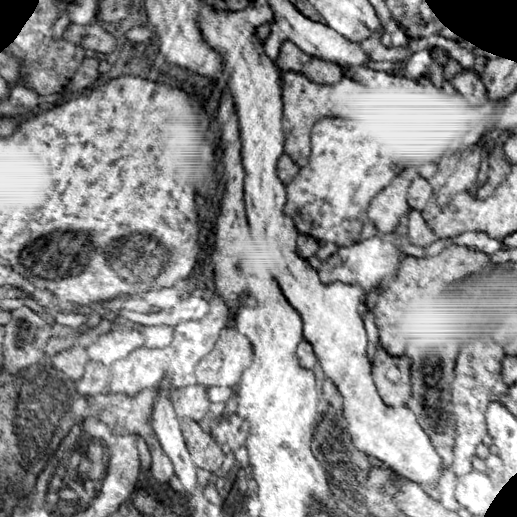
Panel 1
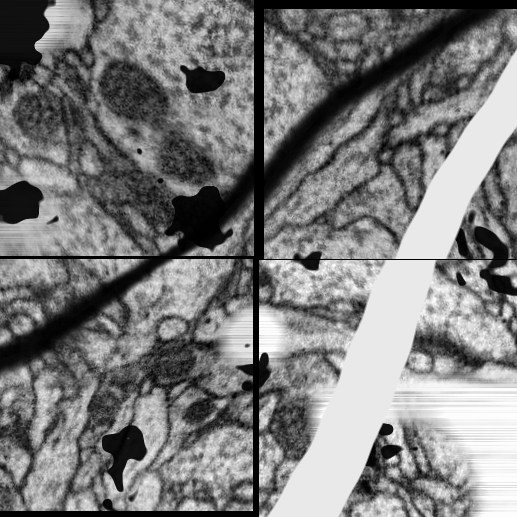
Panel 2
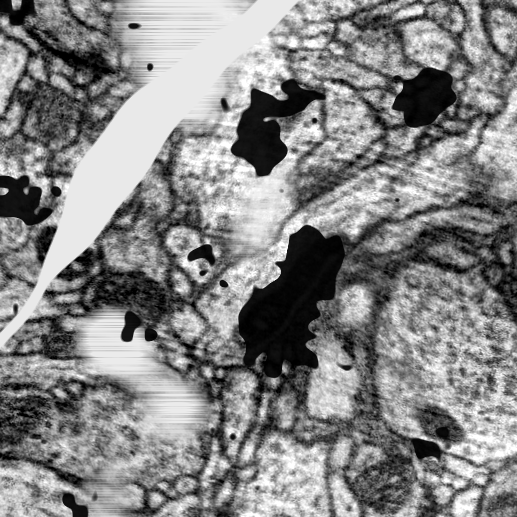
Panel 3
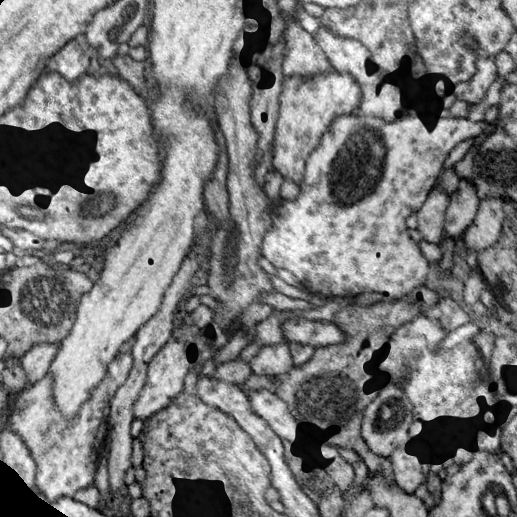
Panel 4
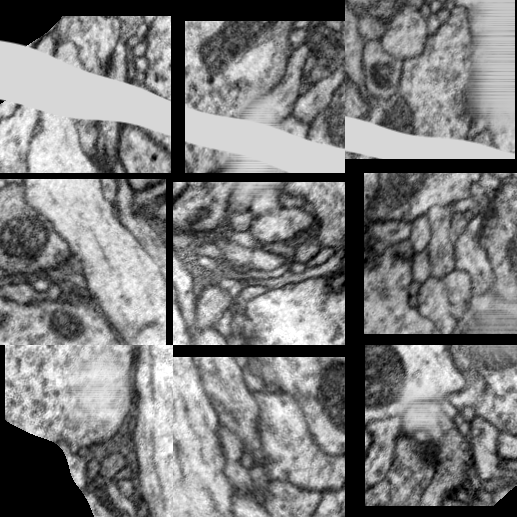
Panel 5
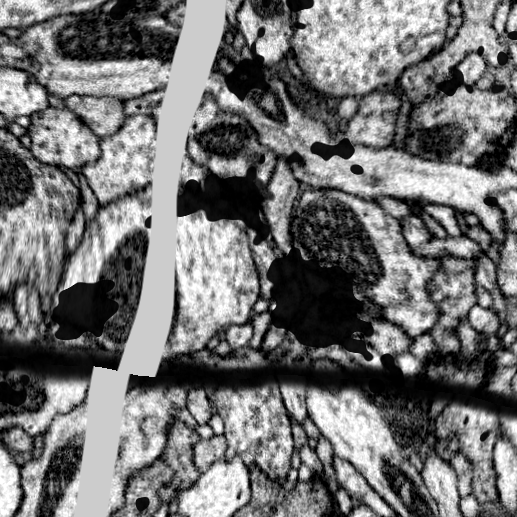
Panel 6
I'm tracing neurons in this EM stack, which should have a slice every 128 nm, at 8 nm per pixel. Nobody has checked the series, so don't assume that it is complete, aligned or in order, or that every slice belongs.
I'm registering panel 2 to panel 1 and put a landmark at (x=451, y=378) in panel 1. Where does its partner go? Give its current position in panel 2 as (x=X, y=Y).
(x=222, y=439)

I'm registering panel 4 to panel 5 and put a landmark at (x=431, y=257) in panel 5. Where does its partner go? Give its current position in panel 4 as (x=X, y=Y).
(x=426, y=263)

